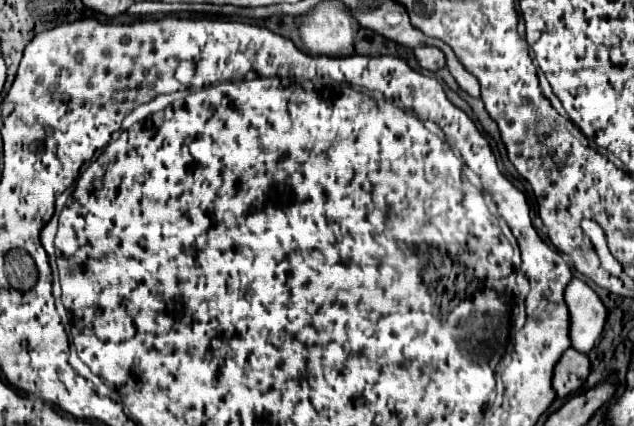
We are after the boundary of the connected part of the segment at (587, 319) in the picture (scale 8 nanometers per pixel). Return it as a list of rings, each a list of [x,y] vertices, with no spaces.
[[[573,277],[565,287],[565,303],[569,307],[571,347],[579,353],[589,353],[603,331],[607,309],[597,293],[577,277]]]

